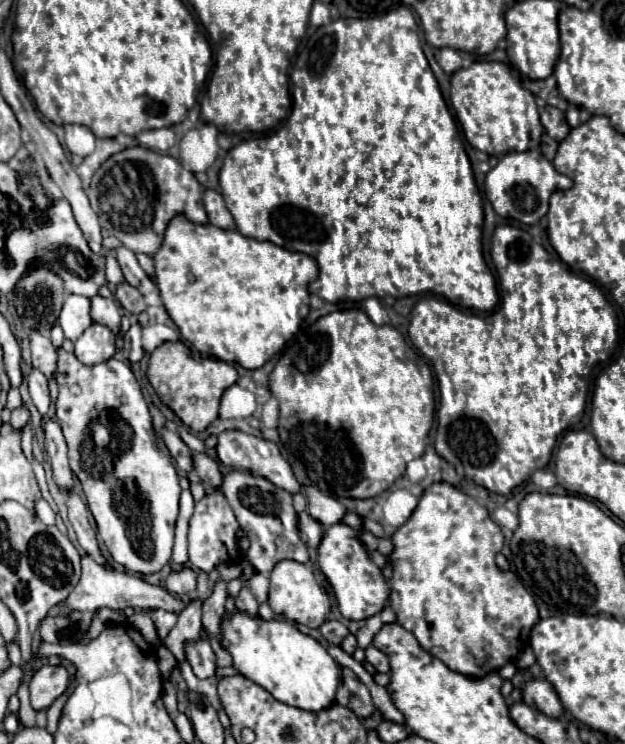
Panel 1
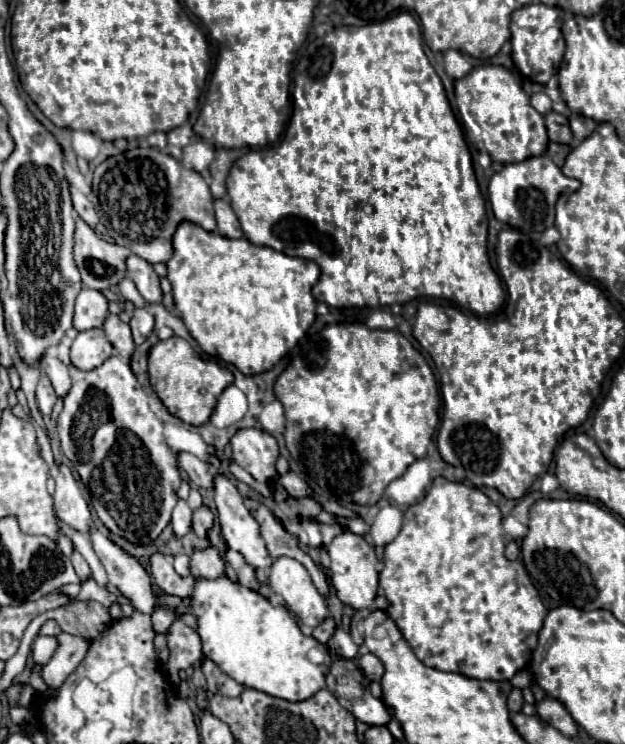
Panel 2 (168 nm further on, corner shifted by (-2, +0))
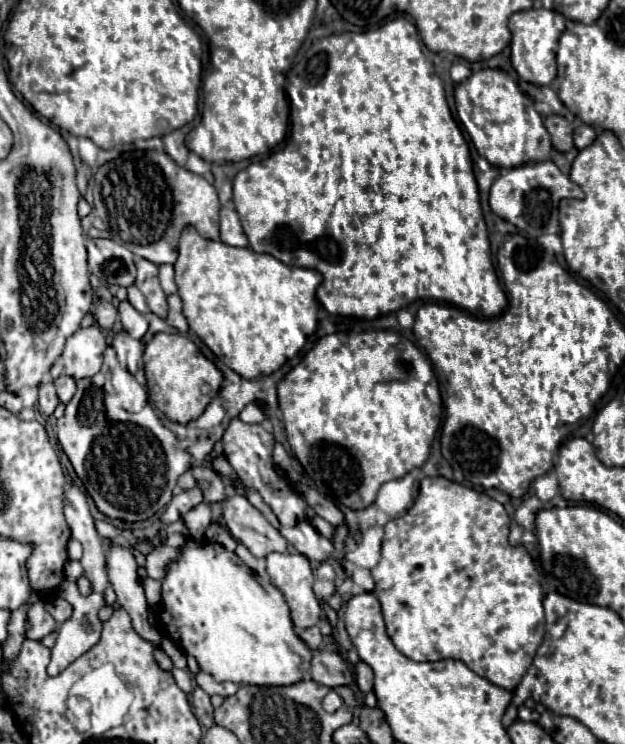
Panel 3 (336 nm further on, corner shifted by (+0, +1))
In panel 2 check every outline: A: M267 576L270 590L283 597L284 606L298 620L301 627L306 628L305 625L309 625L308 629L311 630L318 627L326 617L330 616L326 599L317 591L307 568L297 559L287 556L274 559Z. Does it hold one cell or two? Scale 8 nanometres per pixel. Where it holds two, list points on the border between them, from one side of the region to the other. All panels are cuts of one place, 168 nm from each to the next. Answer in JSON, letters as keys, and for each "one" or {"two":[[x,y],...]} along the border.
{"A":"one"}

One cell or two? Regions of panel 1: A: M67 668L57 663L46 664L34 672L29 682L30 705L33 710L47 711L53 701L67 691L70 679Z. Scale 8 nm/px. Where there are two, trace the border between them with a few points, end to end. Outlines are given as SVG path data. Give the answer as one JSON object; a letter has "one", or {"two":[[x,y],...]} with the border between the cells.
{"A":"one"}

